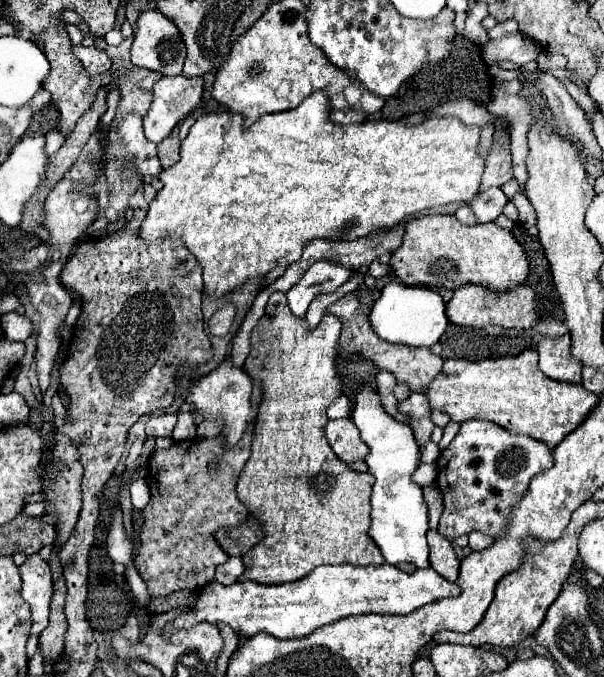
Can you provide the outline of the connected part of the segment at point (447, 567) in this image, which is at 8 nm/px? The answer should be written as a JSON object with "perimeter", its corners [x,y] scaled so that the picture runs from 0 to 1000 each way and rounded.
{"perimeter":[[[709,783],[705,789],[709,806],[712,806],[712,836],[735,851],[745,860],[755,860],[758,842],[762,842],[762,827],[755,824],[755,815],[735,792],[728,792],[722,783]]]}

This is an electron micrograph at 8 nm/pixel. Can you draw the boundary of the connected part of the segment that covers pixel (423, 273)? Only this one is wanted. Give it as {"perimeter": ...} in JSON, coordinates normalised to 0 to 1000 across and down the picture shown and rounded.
{"perimeter":[[[709,316],[682,322],[672,331],[666,363],[646,384],[656,408],[675,422],[742,425],[755,428],[768,419],[795,419],[818,431],[841,431],[871,419],[877,390],[864,363],[844,346],[818,328],[772,334],[748,316]]]}

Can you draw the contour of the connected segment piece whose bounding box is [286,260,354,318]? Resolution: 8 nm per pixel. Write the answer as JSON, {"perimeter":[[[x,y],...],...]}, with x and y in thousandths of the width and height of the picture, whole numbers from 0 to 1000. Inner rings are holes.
{"perimeter":[[[523,387],[513,393],[513,399],[500,408],[500,414],[493,419],[487,419],[477,428],[477,449],[487,467],[503,470],[513,446],[530,437],[530,434],[546,434],[553,431],[560,422],[566,422],[586,399],[566,396],[560,390],[550,387]]]}

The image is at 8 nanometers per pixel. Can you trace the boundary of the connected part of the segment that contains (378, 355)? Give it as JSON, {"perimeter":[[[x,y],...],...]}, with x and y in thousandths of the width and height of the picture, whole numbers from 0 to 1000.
{"perimeter":[[[586,431],[573,434],[570,440],[553,446],[540,458],[540,464],[553,464],[566,473],[566,493],[563,493],[560,517],[566,523],[599,520],[599,526],[606,526],[609,532],[619,532],[626,538],[626,544],[636,544],[636,547],[649,549],[659,564],[672,564],[682,579],[692,579],[699,570],[709,570],[722,558],[722,552],[728,549],[735,532],[728,526],[719,526],[709,514],[672,514],[669,508],[646,508],[646,505],[626,499],[613,484],[609,467],[603,467],[596,458],[599,458],[599,449],[593,446]]]}

